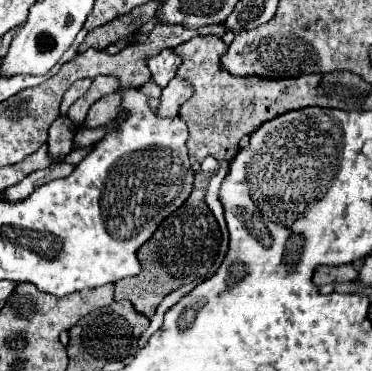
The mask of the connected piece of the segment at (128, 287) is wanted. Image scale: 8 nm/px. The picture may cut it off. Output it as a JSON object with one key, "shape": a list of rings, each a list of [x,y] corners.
{"shape":[[[193,189],[189,199],[157,227],[153,237],[139,249],[137,259],[141,259],[141,273],[115,283],[115,301],[127,299],[139,313],[153,317],[165,295],[185,283],[203,281],[213,273],[221,245],[221,231],[203,201],[203,195],[203,189]]]}

